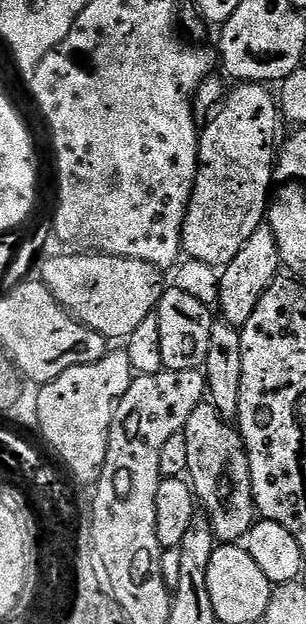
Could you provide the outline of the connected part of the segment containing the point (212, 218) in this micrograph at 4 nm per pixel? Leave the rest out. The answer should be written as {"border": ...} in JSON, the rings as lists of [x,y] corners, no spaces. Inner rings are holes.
{"border":[[[242,82],[234,87],[229,99],[222,104],[221,111],[206,126],[204,123],[200,131],[197,175],[181,233],[181,248],[188,257],[218,268],[231,264],[231,260],[239,256],[239,248],[251,240],[251,232],[266,221],[271,191],[275,186],[275,155],[279,150],[279,102],[274,91],[272,94],[269,91],[272,89],[260,82]]]}

